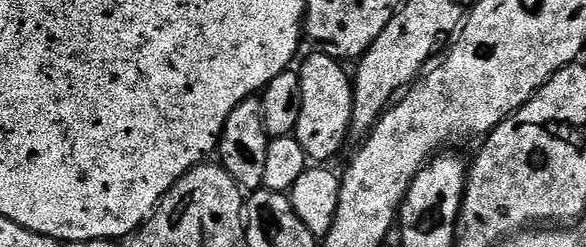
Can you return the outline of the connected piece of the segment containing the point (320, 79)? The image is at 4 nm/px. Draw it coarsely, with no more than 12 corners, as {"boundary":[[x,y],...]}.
{"boundary":[[321,50],[303,62],[294,139],[330,162],[351,135],[351,73]]}

